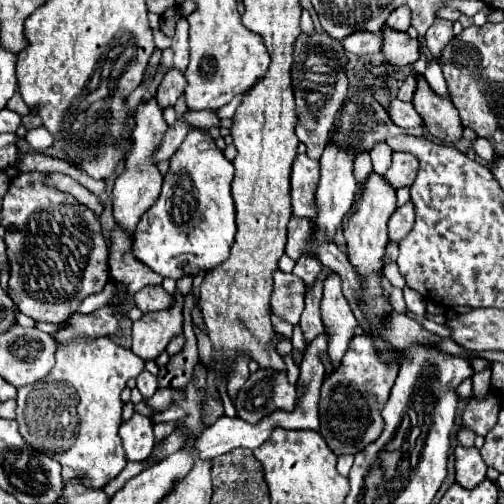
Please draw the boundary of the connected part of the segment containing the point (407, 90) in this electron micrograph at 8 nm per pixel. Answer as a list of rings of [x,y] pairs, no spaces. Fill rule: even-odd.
[[[408,76],[408,78],[402,82],[402,86],[400,86],[398,98],[410,102],[410,100],[412,100],[412,94],[414,94],[414,88],[416,88],[416,78],[414,78],[414,76]]]

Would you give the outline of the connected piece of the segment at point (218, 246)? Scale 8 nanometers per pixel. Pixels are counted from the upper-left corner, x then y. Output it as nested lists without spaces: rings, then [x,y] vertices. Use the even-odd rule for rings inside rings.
[[[190,130],[182,146],[170,158],[170,170],[164,176],[164,188],[156,204],[144,212],[134,232],[134,254],[140,262],[146,262],[154,272],[164,278],[182,278],[184,274],[198,274],[200,270],[210,270],[228,258],[234,242],[234,200],[230,194],[230,184],[234,178],[234,166],[222,150],[214,144],[214,138],[206,130]]]

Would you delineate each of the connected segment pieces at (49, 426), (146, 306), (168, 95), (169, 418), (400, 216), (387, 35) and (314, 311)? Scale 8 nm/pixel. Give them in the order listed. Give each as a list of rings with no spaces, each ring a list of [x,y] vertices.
[[[110,338],[76,340],[58,346],[56,364],[46,378],[18,388],[16,422],[22,438],[34,450],[50,452],[62,466],[88,474],[88,488],[100,490],[128,462],[118,436],[124,406],[120,392],[126,380],[138,376],[140,370],[144,370],[144,360]]]
[[[146,286],[144,290],[136,292],[136,306],[140,310],[162,310],[172,302],[174,298],[162,286]]]
[[[178,68],[168,70],[164,80],[158,86],[160,102],[164,102],[164,108],[174,104],[178,100],[178,96],[184,92],[184,88],[186,88],[186,74],[182,70],[178,70]]]
[[[170,406],[170,408],[168,408],[168,410],[164,410],[164,412],[152,414],[152,416],[150,416],[150,420],[152,420],[154,424],[158,424],[158,422],[174,422],[176,418],[182,418],[182,416],[184,416],[184,410],[176,408],[176,406]]]
[[[406,202],[404,206],[400,206],[392,216],[390,216],[390,222],[388,222],[388,228],[390,228],[390,240],[396,240],[400,242],[414,226],[414,204],[412,202]]]
[[[382,26],[382,54],[392,66],[408,66],[418,60],[418,40],[410,38],[406,32]]]
[[[322,282],[312,286],[312,290],[306,290],[306,308],[300,320],[300,328],[306,342],[312,342],[316,336],[324,332],[320,302],[322,302]]]

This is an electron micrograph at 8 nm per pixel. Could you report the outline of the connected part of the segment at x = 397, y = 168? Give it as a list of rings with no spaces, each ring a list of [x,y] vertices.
[[[394,152],[392,166],[388,168],[388,172],[384,176],[394,188],[402,188],[402,186],[410,186],[414,182],[416,172],[418,172],[418,162],[412,154]]]

